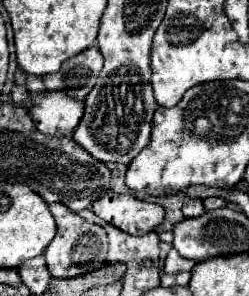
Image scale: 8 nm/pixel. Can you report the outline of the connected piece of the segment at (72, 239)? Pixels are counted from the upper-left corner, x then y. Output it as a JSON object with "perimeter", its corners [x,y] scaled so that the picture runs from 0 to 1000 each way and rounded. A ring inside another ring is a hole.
{"perimeter":[[[209,686],[201,713],[233,753],[225,801],[177,848],[177,875],[193,895],[193,916],[209,936],[313,936],[329,922],[361,922],[402,909],[426,889],[426,855],[434,855],[434,807],[426,780],[402,760],[378,760],[329,733],[313,733],[297,713],[281,713],[265,693]]]}

